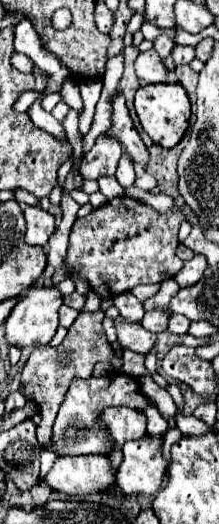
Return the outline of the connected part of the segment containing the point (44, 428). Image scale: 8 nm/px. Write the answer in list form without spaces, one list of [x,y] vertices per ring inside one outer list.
[[[94,310],[94,312],[80,312],[74,324],[68,328],[68,334],[60,346],[38,346],[22,368],[22,384],[20,392],[26,396],[26,400],[34,402],[42,410],[42,420],[36,430],[36,438],[40,442],[40,448],[50,448],[52,446],[52,424],[56,420],[56,412],[60,404],[64,402],[66,390],[74,378],[90,378],[94,364],[96,362],[112,362],[114,370],[122,366],[122,360],[114,358],[112,346],[106,340],[106,334],[102,330],[102,318],[104,310]]]

